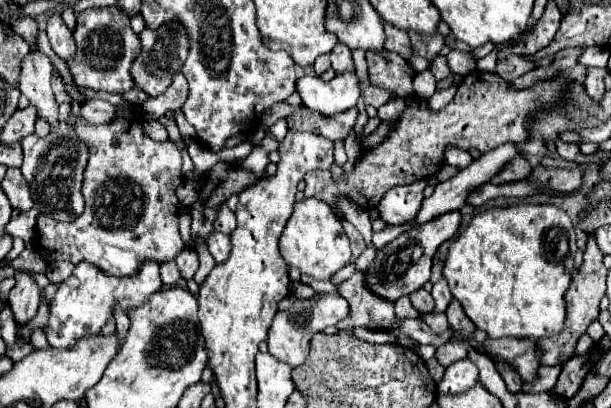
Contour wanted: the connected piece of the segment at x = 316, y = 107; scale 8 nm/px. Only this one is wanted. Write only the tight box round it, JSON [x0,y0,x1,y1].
[296,73,360,115]

